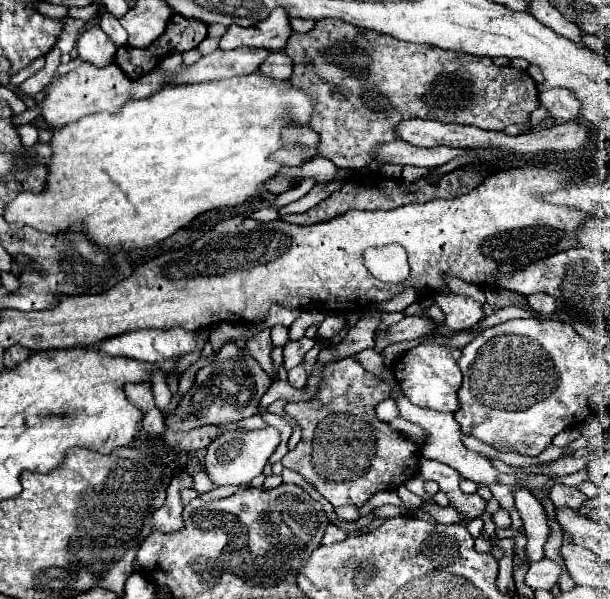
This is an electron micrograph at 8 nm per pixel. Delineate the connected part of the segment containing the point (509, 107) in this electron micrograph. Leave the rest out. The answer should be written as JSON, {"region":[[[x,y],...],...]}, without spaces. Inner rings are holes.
{"region":[[[322,19],[316,23],[316,27],[308,33],[292,33],[288,43],[286,43],[286,49],[288,57],[292,57],[294,61],[294,73],[290,77],[292,85],[296,89],[302,89],[306,91],[312,99],[314,99],[314,113],[312,113],[312,119],[310,119],[310,127],[320,135],[320,145],[318,145],[318,151],[322,157],[330,159],[334,165],[338,167],[346,167],[346,169],[362,169],[366,167],[370,161],[372,161],[372,149],[378,145],[378,143],[386,143],[386,141],[396,141],[398,135],[394,133],[394,127],[404,121],[404,119],[414,119],[414,117],[420,117],[420,119],[432,119],[432,121],[442,121],[442,123],[460,123],[460,125],[474,125],[474,127],[480,127],[484,131],[504,131],[508,125],[528,125],[530,123],[530,115],[538,109],[540,101],[538,101],[538,89],[536,89],[536,83],[534,79],[522,71],[522,69],[516,69],[512,65],[508,67],[498,67],[492,63],[490,57],[476,57],[476,55],[466,55],[466,53],[456,53],[456,51],[444,51],[444,49],[438,49],[438,47],[432,47],[432,45],[418,45],[418,43],[406,43],[406,41],[398,41],[394,37],[388,37],[388,35],[382,35],[382,33],[374,33],[374,31],[368,31],[368,29],[360,29],[360,27],[354,27],[350,23],[344,23],[340,19]]]}

